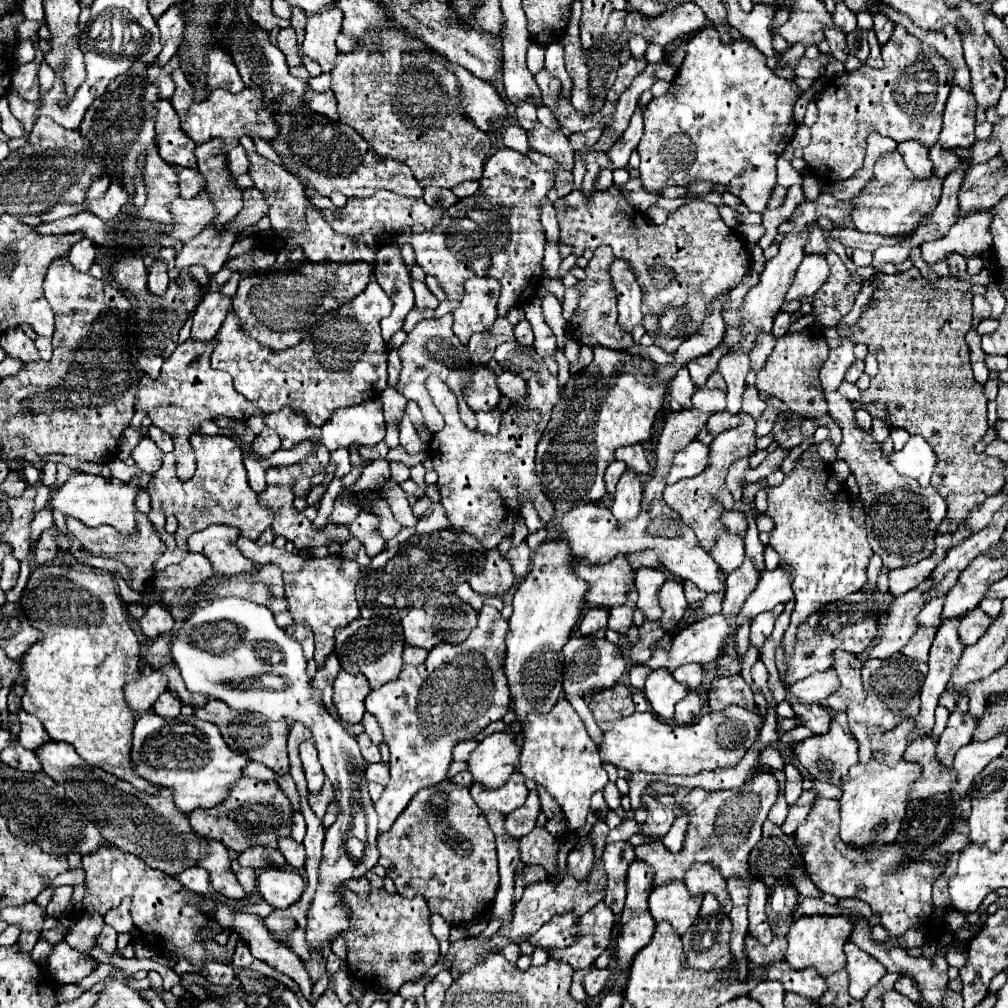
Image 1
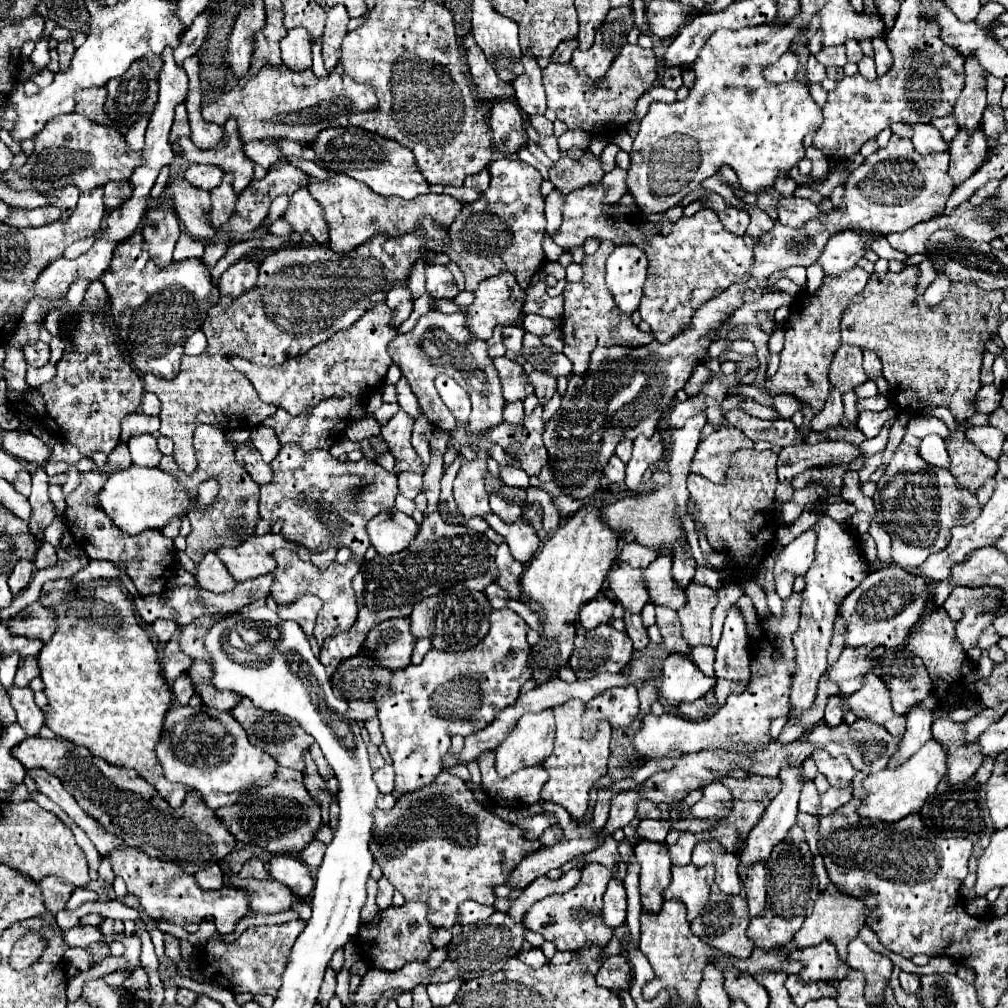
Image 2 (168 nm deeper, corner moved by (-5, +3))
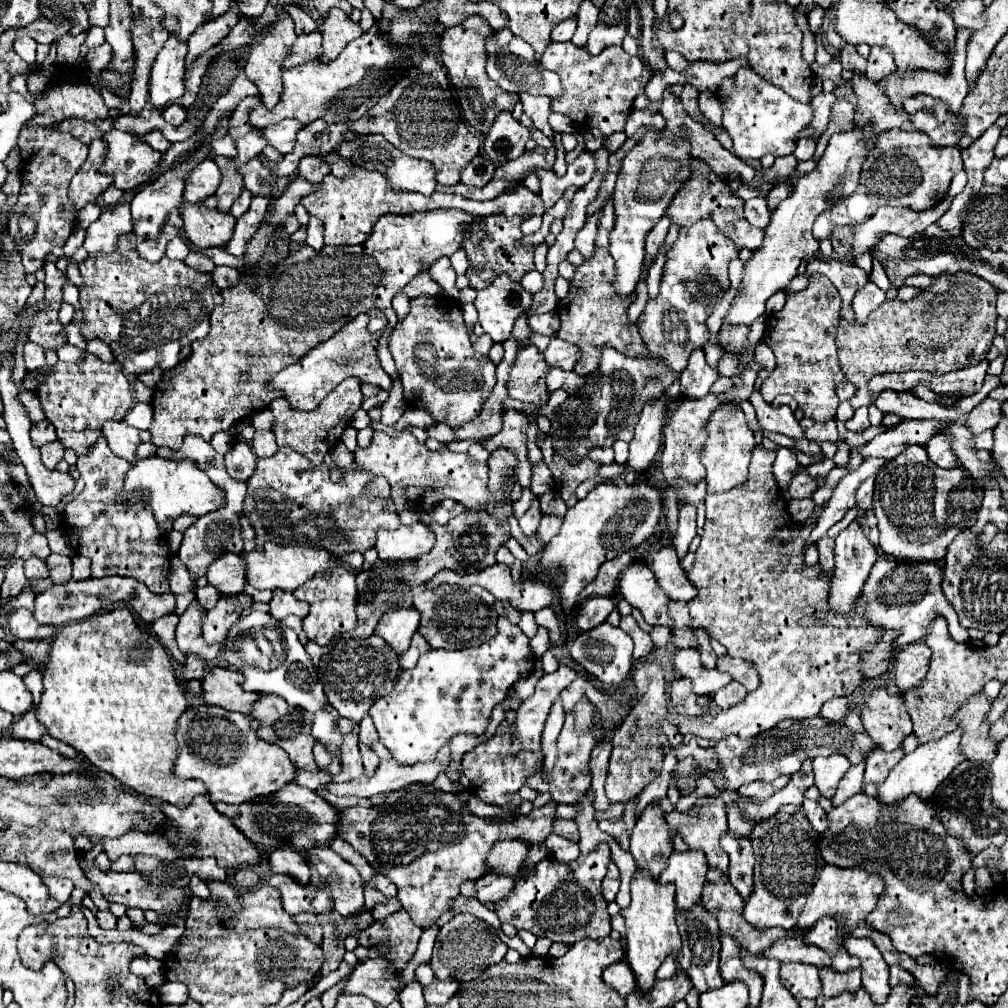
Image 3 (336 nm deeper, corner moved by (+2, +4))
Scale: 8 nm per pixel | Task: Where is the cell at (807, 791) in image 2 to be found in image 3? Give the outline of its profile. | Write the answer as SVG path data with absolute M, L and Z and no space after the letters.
M804 799L804 803L802 803L802 811L806 813L810 825L812 825L816 831L826 831L826 829L828 829L826 813L824 813L824 809L822 809L816 801L812 801L812 799Z

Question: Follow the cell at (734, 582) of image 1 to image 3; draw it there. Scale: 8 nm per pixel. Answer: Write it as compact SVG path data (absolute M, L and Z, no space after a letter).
M720 655L716 659L716 669L732 675L732 679L742 683L746 687L746 691L754 691L758 687L758 673L756 673L756 669L746 665L744 659L734 659L730 655Z

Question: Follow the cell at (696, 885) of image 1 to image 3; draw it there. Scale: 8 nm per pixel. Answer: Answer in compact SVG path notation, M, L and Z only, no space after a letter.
M710 799L700 811L668 813L666 823L680 831L688 849L704 851L710 867L722 873L728 871L728 855L720 847L720 839L728 831L726 803L722 799Z

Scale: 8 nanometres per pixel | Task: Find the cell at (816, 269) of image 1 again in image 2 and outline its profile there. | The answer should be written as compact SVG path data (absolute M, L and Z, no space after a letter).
M843 230L835 234L825 250L819 256L819 264L823 266L825 274L839 274L849 268L855 268L857 262L865 256L865 252L871 248L875 240L883 238L881 232L869 232L869 230Z

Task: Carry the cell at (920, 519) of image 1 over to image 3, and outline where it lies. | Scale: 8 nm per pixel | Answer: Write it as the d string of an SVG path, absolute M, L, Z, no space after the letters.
M910 445L876 477L872 507L880 529L880 549L898 561L942 561L954 537L974 525L980 505L982 487L974 477L956 467L942 469L930 463L924 447Z

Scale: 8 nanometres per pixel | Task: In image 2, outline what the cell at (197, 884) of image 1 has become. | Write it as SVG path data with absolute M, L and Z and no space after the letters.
M211 864L209 868L199 870L195 874L195 878L197 878L197 884L203 890L219 890L219 888L225 886L225 878L223 878L223 872L221 872L219 864Z

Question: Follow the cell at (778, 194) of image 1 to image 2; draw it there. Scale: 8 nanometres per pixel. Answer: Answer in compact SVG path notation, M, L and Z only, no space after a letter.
M759 194L759 196L757 196L757 206L759 206L763 212L767 212L773 220L777 220L777 208L775 208L775 200L773 200L771 196Z

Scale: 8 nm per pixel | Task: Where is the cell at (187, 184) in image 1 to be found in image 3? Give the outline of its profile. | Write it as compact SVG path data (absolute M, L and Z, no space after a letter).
M204 159L186 177L184 197L190 203L204 201L208 195L214 195L218 185L220 185L220 169L218 169L218 165L212 159Z

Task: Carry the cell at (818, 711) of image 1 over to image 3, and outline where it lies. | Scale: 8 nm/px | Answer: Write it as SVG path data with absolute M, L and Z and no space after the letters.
M846 697L826 701L822 705L822 711L820 711L820 715L824 719L830 719L830 721L840 721L840 719L844 719L846 713L848 713L848 699Z

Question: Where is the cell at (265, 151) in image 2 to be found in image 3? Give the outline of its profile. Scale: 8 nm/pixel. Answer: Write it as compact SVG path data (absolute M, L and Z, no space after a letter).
M284 119L282 123L276 123L276 125L270 125L266 129L262 129L262 135L264 139L268 141L270 147L278 149L282 155L290 153L292 147L294 147L294 141L296 141L296 133L302 129L304 125L298 123L296 119Z

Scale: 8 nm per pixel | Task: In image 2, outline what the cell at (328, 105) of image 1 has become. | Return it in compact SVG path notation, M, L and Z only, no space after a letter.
M337 64L337 68L327 76L327 78L317 78L313 70L287 70L285 66L273 68L273 66L263 66L257 76L249 78L243 88L235 86L227 94L223 94L217 102L209 104L203 108L203 120L213 122L213 124L225 124L229 116L237 118L239 135L242 142L257 140L257 138L287 138L287 140L301 140L301 142L313 142L317 134L325 128L331 126L347 126L349 124L349 114L353 112L367 112L377 108L377 94L369 84L359 84L351 80L345 72L343 66Z

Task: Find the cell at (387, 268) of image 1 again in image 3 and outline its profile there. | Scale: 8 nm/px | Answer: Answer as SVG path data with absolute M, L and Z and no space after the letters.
M372 309L370 311L370 323L368 323L368 331L376 333L376 331L384 331L388 325L388 319L384 317L384 313L380 309Z

